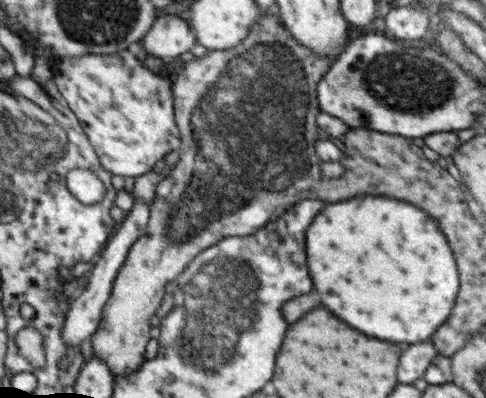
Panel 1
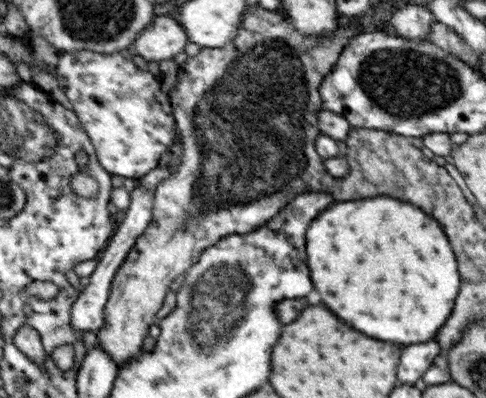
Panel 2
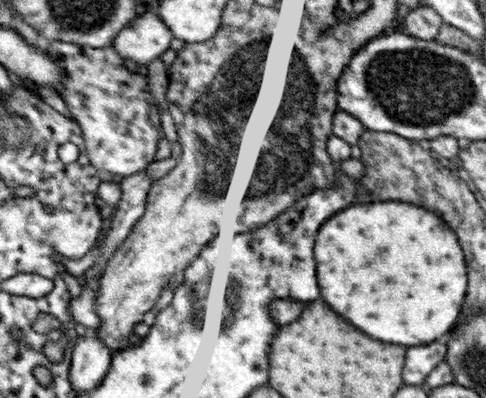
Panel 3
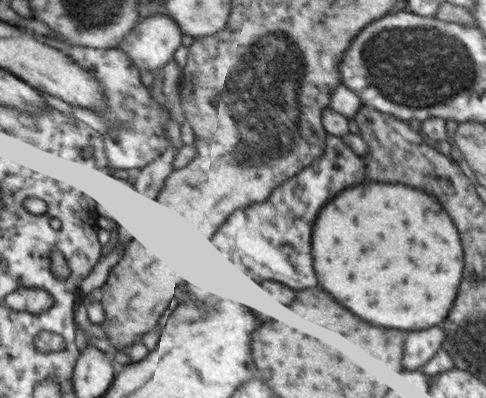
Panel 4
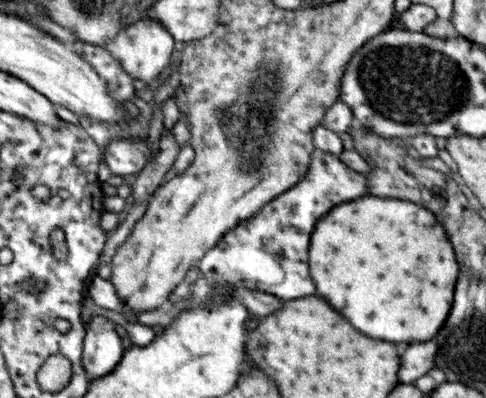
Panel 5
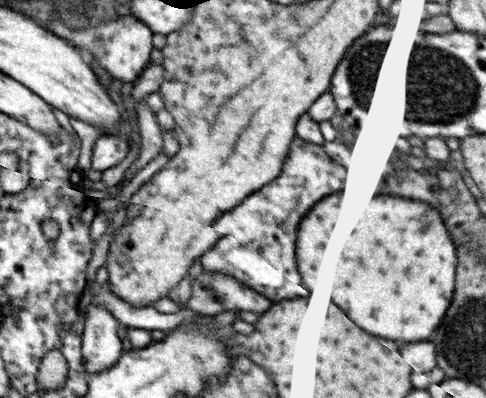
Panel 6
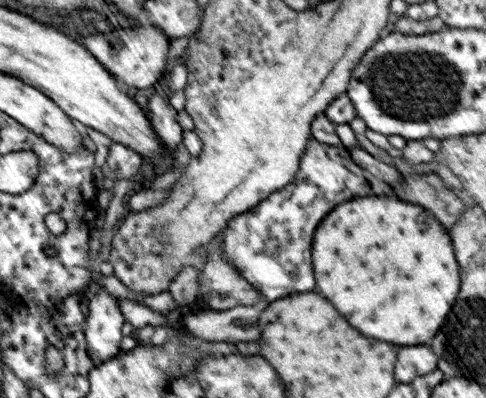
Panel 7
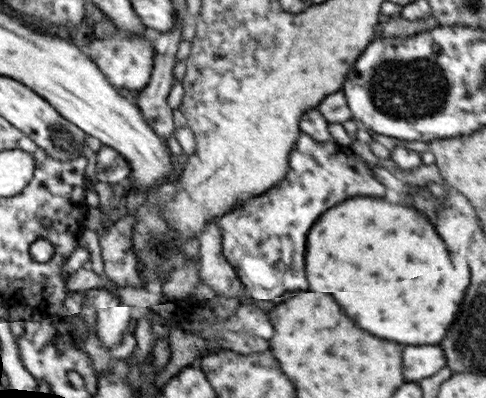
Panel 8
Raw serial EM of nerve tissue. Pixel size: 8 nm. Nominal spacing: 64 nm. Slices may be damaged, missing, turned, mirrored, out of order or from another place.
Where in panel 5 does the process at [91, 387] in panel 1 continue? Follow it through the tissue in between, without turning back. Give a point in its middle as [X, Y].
[103, 349]

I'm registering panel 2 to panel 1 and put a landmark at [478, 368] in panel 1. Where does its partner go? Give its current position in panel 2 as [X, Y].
[478, 368]

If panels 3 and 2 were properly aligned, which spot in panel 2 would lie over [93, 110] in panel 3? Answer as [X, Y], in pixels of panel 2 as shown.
[105, 114]

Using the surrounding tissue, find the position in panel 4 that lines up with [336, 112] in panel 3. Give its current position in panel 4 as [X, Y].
[333, 89]

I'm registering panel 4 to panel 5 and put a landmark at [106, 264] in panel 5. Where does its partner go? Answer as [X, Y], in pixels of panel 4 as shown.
[99, 281]

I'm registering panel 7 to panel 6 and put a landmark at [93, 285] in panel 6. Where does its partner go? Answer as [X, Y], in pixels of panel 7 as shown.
[98, 283]

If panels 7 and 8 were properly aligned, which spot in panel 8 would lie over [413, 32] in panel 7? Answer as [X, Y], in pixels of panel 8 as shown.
[406, 33]

